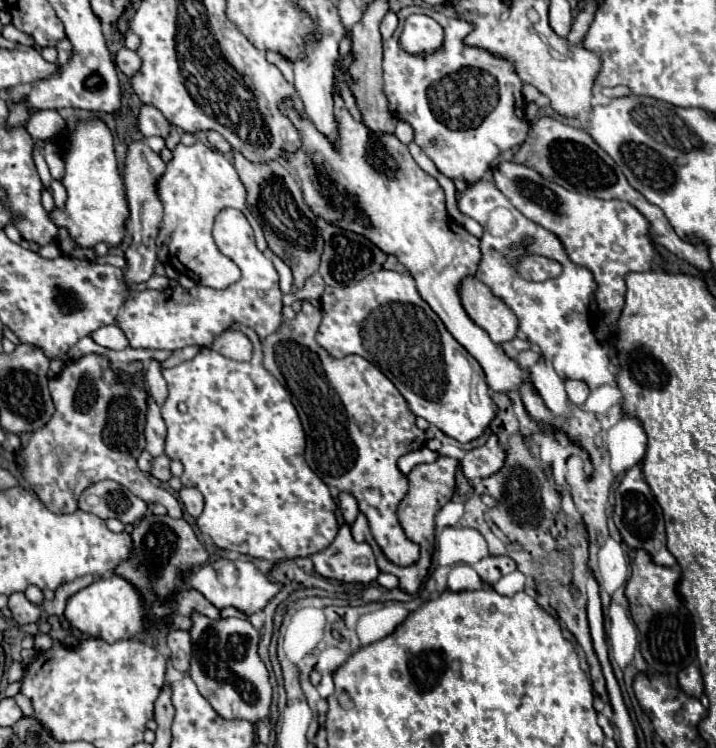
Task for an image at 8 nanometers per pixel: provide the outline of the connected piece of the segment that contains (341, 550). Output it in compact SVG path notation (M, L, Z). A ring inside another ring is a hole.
M347 524L339 528L335 542L311 556L317 574L341 582L369 584L377 580L379 568L367 542L355 542Z

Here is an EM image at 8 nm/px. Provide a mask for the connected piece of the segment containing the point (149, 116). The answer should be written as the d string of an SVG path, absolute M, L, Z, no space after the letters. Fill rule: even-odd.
M143 104L139 108L139 114L137 114L137 126L141 130L141 134L147 138L147 136L161 136L161 138L167 138L167 132L169 132L169 122L167 118L155 108L155 106L149 106L149 104Z

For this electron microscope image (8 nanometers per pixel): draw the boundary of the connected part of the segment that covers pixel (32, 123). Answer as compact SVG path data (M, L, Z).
M41 110L33 112L27 124L27 132L31 134L33 142L55 138L65 128L65 120L59 116L57 110Z

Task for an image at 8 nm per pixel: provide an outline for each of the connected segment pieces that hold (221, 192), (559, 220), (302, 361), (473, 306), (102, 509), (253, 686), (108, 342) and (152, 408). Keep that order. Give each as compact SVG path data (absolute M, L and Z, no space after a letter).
M195 142L193 146L185 144L175 146L173 160L167 164L163 176L157 180L157 194L165 210L157 244L167 244L169 264L179 274L189 276L201 286L229 288L241 278L237 264L219 252L211 236L213 220L219 214L219 210L227 206L241 210L254 230L259 250L265 251L268 248L261 224L245 204L245 186L239 180L233 164L227 160L225 154L213 150L203 142Z
M513 160L499 162L493 168L491 178L519 212L559 236L573 262L593 270L593 276L597 278L595 298L599 310L603 312L605 322L613 326L625 302L625 274L651 270L655 248L647 236L649 222L627 202L599 200L569 192L563 186L545 180L537 170Z
M303 300L303 306L293 320L285 320L277 332L261 340L263 364L293 396L293 406L297 408L303 430L307 434L305 460L309 468L327 486L333 486L339 492L347 492L357 500L359 510L369 520L375 542L389 562L397 566L411 566L419 560L419 546L405 536L397 520L397 506L409 490L409 480L399 470L397 460L409 452L423 448L427 442L425 432L415 426L415 414L409 410L409 406L405 406L405 398L397 394L397 388L393 386L393 382L389 382L389 378L385 378L385 374L381 374L381 370L377 370L361 356L333 358L325 348L317 344L315 334L319 324L319 308L315 308L309 300Z
M469 276L465 278L465 282L461 282L459 294L467 314L473 318L473 322L487 330L493 342L503 344L515 338L517 334L515 314L497 296L493 296L483 282L477 282L475 276Z
M113 480L91 484L79 496L79 508L103 520L117 518L123 524L135 524L147 510L147 504L131 490L125 490Z
M193 614L193 628L189 634L193 642L189 676L213 710L225 720L247 720L253 726L267 720L273 690L269 684L269 672L257 654L259 632L241 618L211 620Z
M115 324L111 326L103 326L101 330L95 330L93 336L91 336L99 346L105 346L105 348L111 348L111 350L125 350L129 346L123 330Z
M149 396L147 400L147 418L145 418L145 440L147 440L147 450L151 456L159 456L163 454L163 444L165 444L165 422L161 418L159 406L153 402L153 398Z

